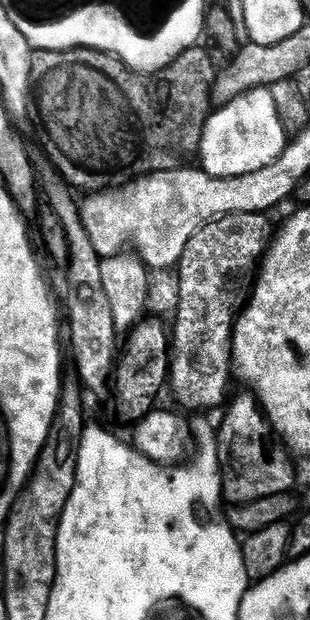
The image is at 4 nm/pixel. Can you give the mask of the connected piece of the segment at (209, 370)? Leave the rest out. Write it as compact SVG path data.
M235 212L233 216L221 216L205 228L200 228L198 234L194 234L179 262L180 309L176 312L176 320L174 319L170 392L171 395L176 395L176 400L182 407L192 411L189 413L208 414L211 413L211 408L225 407L224 399L227 398L228 391L232 388L232 378L234 379L233 336L249 303L258 269L266 253L273 247L272 218L262 212Z

